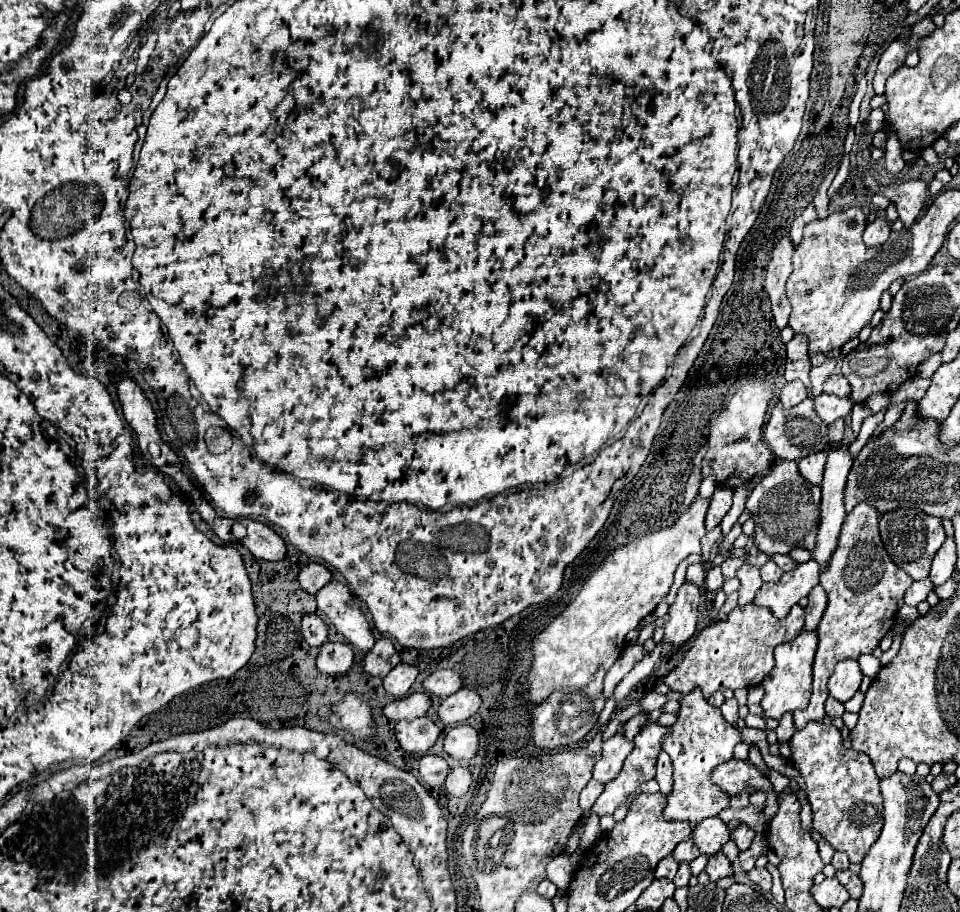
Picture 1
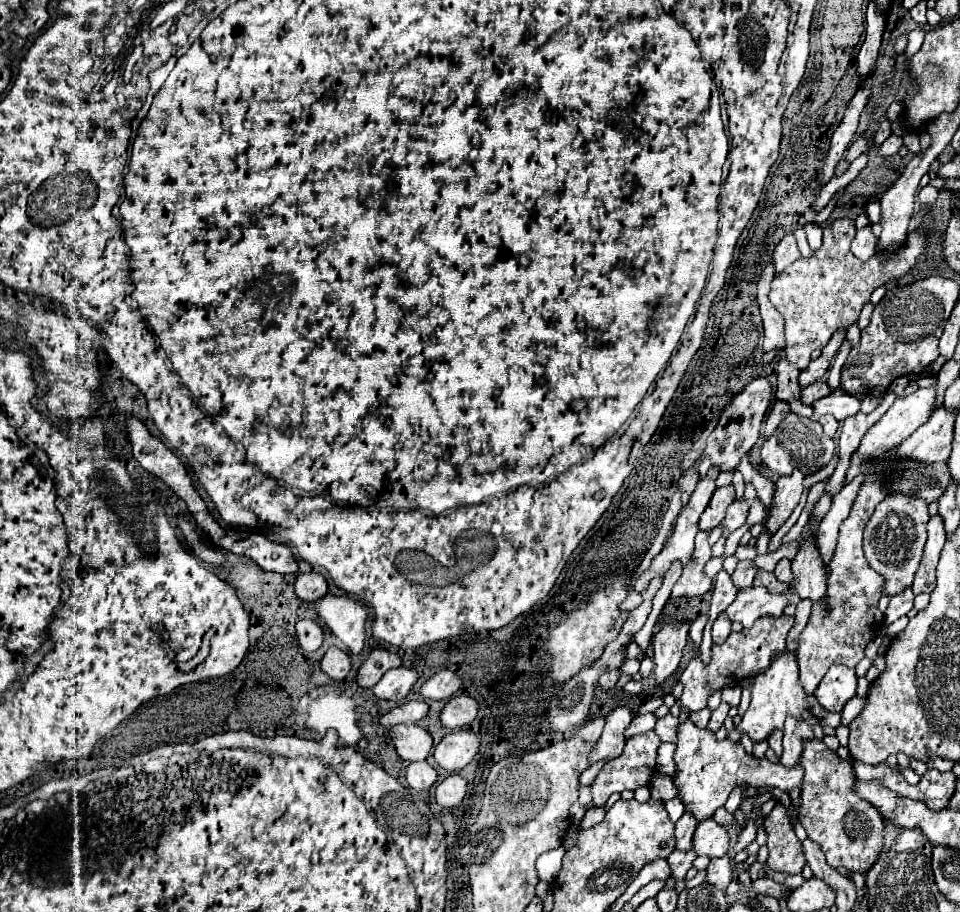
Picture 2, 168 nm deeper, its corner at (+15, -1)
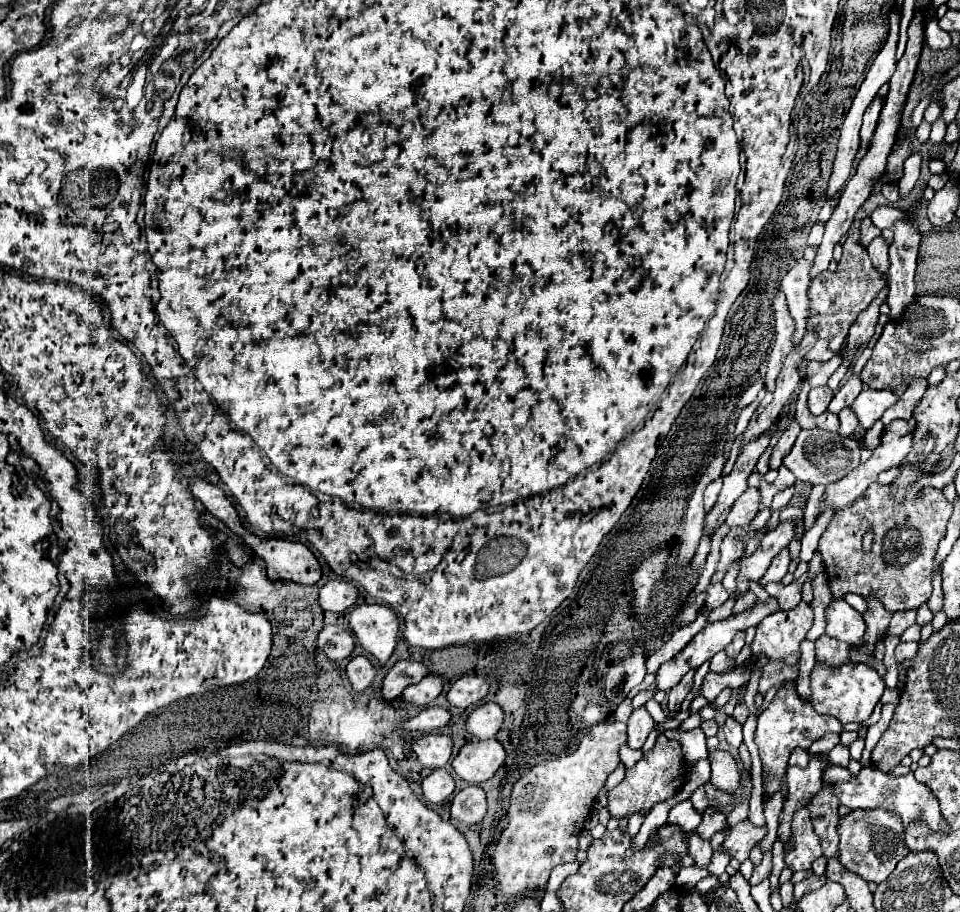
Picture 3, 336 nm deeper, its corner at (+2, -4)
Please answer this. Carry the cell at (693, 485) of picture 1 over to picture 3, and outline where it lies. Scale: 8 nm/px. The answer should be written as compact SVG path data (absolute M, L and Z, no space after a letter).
M720 477L714 479L714 481L706 487L706 491L704 491L704 509L706 509L706 511L712 509L716 497L718 497L718 493L720 493L720 487L722 487L722 479L720 479Z

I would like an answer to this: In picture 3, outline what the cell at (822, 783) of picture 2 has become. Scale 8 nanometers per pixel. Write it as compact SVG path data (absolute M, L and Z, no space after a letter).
M854 809L848 815L840 817L838 823L840 835L840 863L858 873L866 881L884 881L896 867L896 863L908 853L904 843L904 829L898 817L886 813L884 809Z

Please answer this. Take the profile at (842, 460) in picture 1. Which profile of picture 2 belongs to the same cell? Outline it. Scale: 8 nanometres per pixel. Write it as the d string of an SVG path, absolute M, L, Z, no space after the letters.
M809 538L801 546L797 558L793 560L793 584L799 598L809 598L811 602L825 602L827 598L827 580L825 566L819 556L817 540Z

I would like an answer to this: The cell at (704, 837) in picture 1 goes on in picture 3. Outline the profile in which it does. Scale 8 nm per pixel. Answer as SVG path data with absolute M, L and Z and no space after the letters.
M750 821L736 823L728 829L726 839L722 843L722 851L742 863L744 859L748 859L750 849L754 847L754 843L762 841L764 835L766 835L766 829L754 827Z

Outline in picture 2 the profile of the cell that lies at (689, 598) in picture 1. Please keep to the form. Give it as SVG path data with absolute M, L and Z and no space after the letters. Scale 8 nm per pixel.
M689 622L667 624L653 636L653 662L655 680L663 686L679 668L683 648L689 636Z

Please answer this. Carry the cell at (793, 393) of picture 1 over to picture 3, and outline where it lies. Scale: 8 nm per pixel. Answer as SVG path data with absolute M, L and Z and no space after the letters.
M792 417L792 419L790 419L790 425L784 429L782 437L778 439L778 443L772 447L772 457L770 457L770 467L772 467L772 469L778 469L778 467L782 465L782 459L784 459L784 455L790 451L790 447L794 445L798 433L800 433L800 425L798 425L798 421L794 421L794 417Z

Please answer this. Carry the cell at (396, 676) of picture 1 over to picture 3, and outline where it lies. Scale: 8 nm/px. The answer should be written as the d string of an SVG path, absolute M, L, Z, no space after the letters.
M426 675L422 681L406 687L400 699L414 705L428 705L440 695L440 691L442 691L442 679L438 675Z

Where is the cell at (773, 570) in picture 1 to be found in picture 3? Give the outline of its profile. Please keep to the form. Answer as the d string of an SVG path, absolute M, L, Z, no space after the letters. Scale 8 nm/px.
M798 579L798 581L792 581L790 585L784 585L784 583L768 583L766 585L766 591L768 595L776 597L778 603L780 603L780 609L792 609L800 603L800 593L802 593L802 583L804 579Z

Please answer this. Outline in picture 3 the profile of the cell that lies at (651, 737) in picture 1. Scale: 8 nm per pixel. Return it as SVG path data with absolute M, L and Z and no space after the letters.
M658 735L656 745L644 753L644 757L630 769L626 769L626 777L620 785L616 785L612 791L608 791L608 809L612 817L626 817L636 811L650 811L654 803L664 801L672 797L686 781L686 769L684 769L684 757L682 747L678 741L668 739L664 735Z

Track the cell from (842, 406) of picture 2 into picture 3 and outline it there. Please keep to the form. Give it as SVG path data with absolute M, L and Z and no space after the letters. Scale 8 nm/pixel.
M862 389L860 395L856 397L856 401L850 405L850 409L854 409L860 425L864 429L870 429L882 417L882 413L888 407L892 407L896 401L898 401L898 397L888 389L882 389L882 391Z

